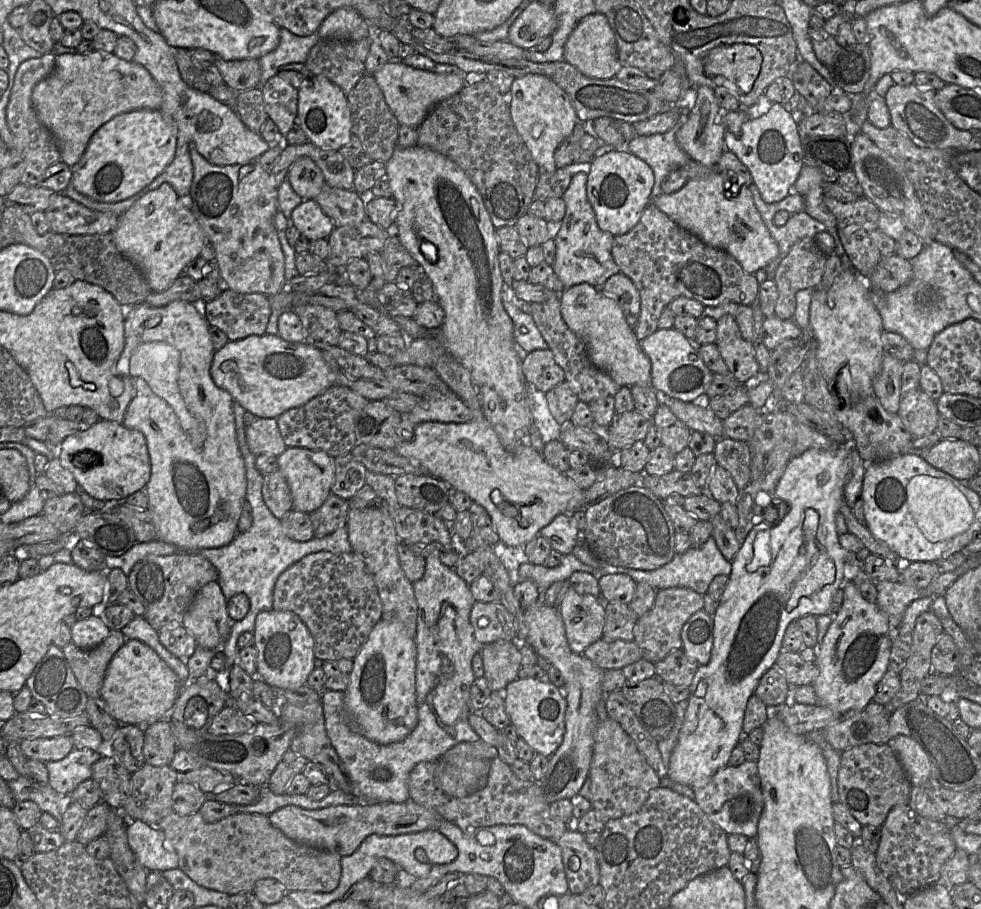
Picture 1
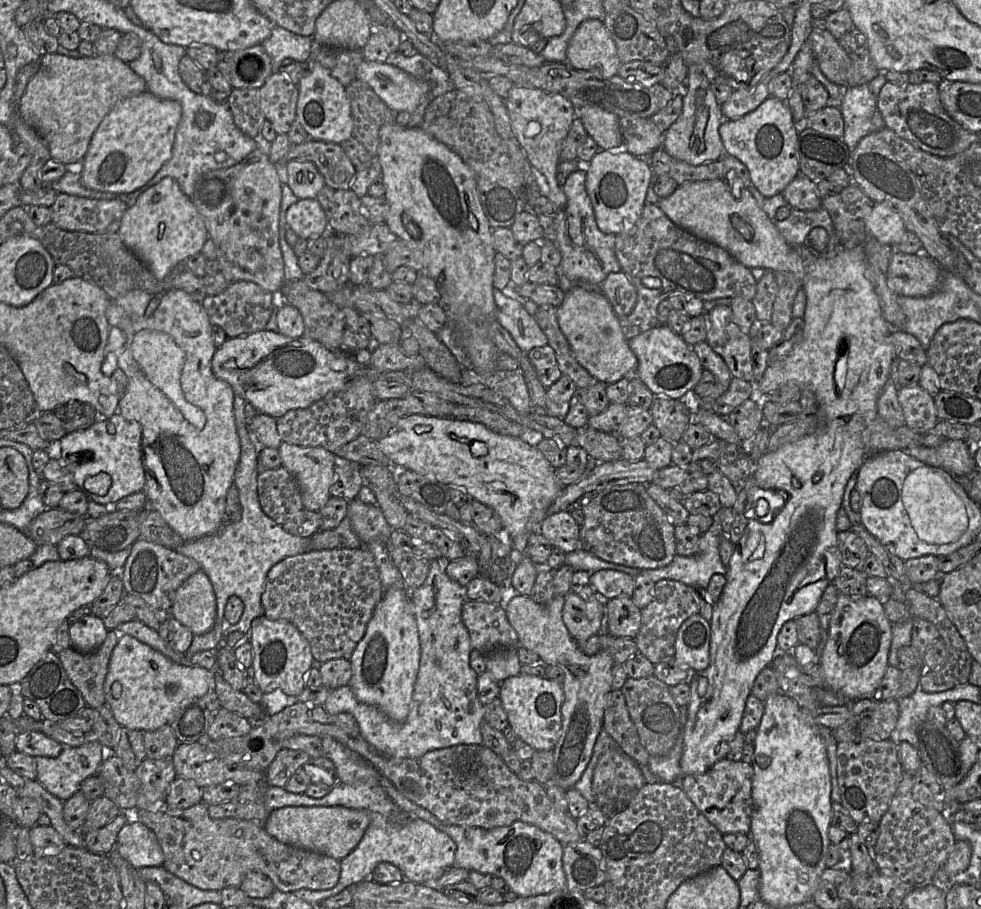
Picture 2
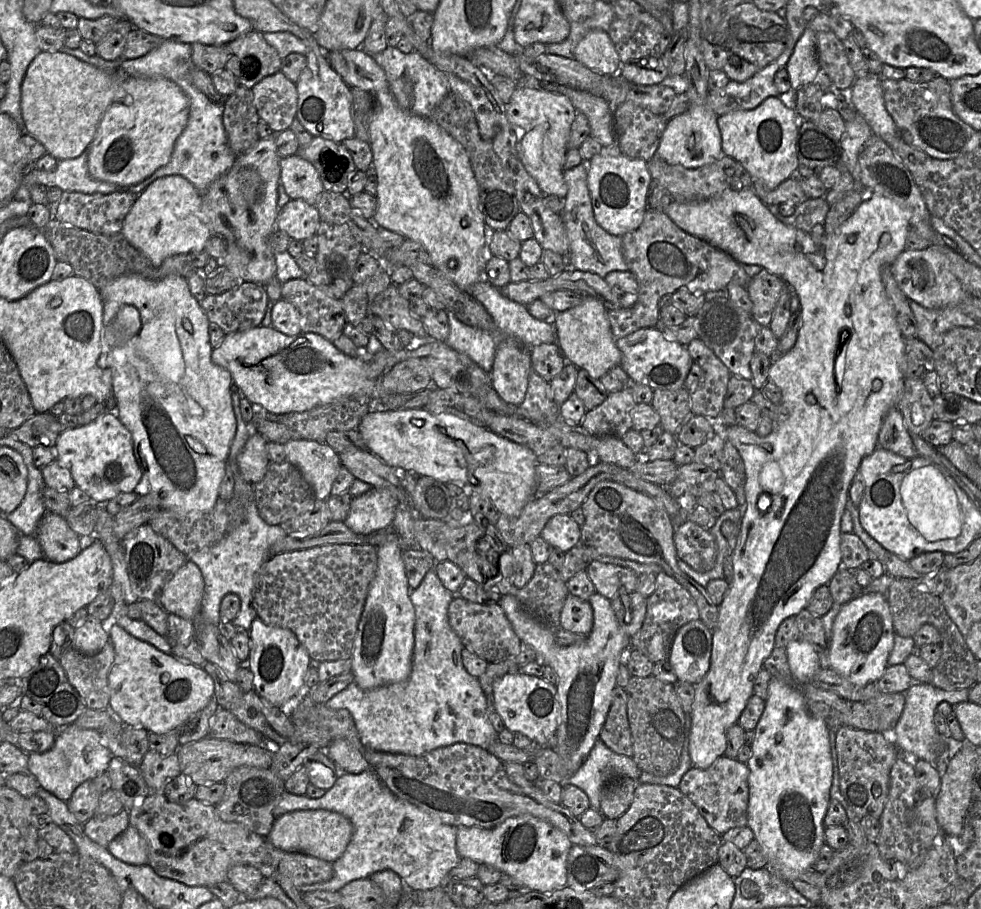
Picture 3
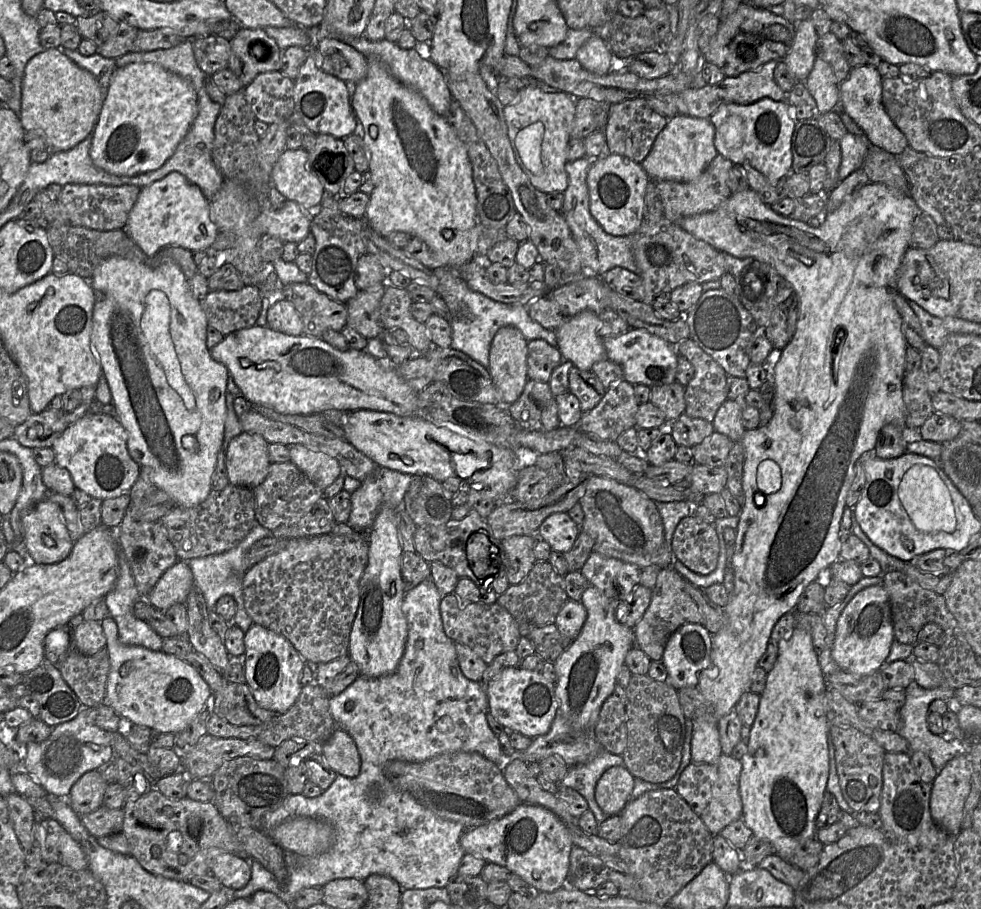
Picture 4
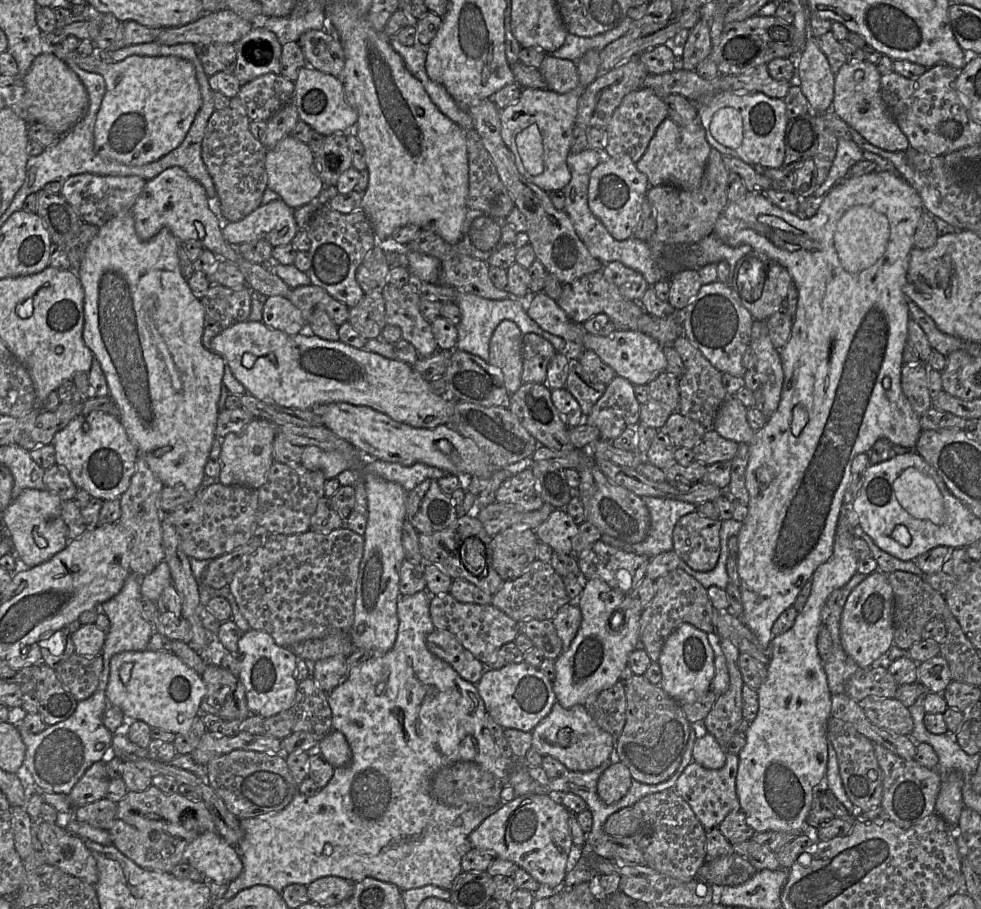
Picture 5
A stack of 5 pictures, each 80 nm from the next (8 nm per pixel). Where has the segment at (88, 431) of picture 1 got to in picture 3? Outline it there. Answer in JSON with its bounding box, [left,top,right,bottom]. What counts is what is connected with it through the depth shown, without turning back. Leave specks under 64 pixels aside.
[55,413,142,503]

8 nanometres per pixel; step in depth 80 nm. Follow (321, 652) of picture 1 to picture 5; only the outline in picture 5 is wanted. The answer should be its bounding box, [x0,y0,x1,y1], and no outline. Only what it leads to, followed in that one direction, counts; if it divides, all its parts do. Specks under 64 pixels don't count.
[228,528,364,647]

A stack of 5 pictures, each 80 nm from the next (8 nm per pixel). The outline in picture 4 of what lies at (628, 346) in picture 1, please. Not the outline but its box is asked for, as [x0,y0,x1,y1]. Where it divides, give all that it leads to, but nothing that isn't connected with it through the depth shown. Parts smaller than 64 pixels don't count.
[555,310,607,371]

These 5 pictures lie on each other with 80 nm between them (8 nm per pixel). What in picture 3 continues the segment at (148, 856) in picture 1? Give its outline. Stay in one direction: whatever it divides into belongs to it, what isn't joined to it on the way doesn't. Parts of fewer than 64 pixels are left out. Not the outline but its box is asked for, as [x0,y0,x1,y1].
[107,825,148,865]

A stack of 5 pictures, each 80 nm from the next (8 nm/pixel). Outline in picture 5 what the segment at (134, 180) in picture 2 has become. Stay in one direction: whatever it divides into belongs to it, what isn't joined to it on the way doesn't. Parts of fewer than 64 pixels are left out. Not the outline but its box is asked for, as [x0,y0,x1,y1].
[50,45,202,166]

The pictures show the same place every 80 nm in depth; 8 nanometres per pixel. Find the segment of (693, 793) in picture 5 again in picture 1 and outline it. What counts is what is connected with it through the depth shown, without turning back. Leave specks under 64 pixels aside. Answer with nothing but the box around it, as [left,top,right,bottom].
[692,760,764,839]

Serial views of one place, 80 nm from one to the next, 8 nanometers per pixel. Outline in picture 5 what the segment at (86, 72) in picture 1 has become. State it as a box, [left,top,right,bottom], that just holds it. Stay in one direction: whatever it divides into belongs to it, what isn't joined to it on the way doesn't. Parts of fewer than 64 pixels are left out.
[24,52,89,136]

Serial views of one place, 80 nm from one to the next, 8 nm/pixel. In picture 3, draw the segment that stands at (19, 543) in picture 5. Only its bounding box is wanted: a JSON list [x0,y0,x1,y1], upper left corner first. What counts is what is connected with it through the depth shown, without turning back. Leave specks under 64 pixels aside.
[35,512,84,563]

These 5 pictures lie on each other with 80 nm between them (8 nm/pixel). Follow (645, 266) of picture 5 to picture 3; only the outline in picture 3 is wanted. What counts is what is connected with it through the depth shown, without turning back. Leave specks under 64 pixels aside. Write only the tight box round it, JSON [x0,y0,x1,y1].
[561,163,627,278]

